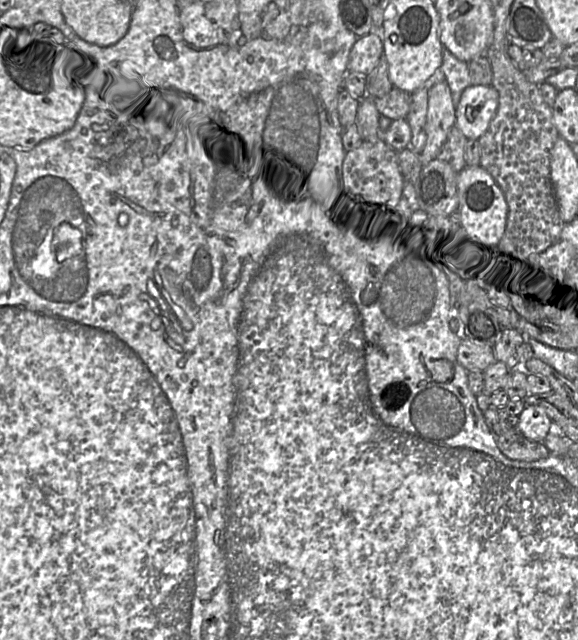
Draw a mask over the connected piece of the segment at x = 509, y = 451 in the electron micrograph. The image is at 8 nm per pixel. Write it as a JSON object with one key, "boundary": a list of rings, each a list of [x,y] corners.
{"boundary":[[[523,435],[496,436],[500,451],[511,460],[536,461],[549,456],[550,451],[543,442],[534,442]]]}

